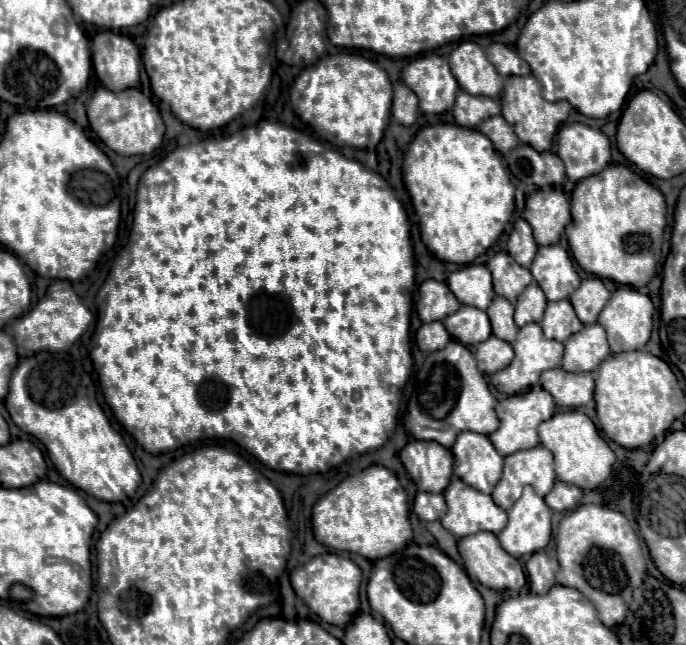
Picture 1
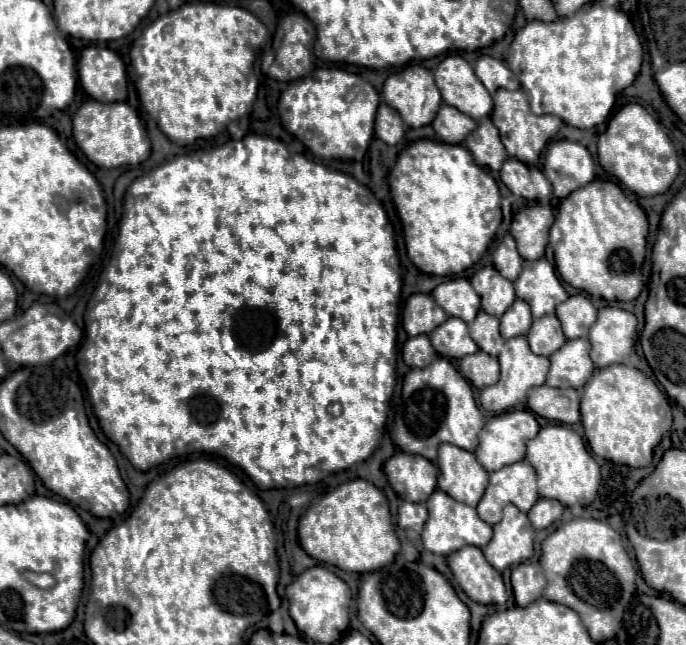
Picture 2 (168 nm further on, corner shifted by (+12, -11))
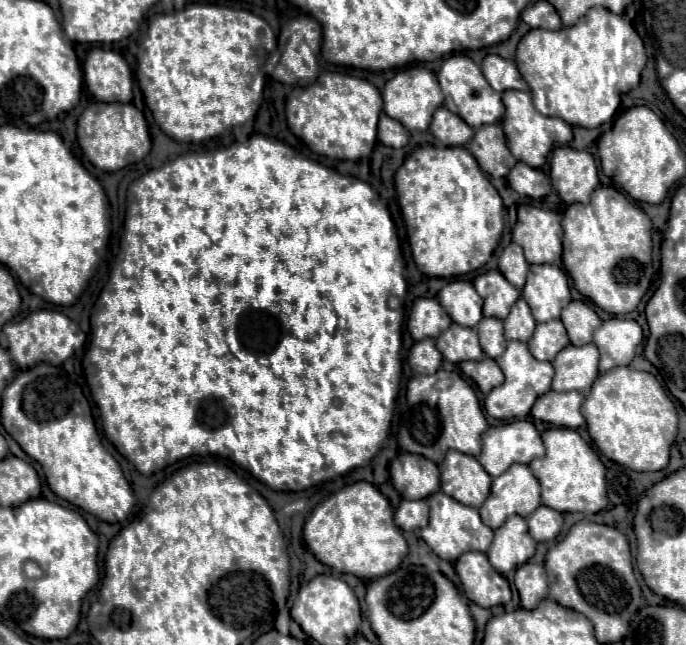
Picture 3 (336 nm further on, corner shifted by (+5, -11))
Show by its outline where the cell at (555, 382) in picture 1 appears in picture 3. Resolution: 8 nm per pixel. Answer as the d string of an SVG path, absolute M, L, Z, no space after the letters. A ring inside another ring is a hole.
M549 390L547 394L539 396L539 400L531 408L531 416L555 426L577 428L585 422L581 416L583 394L581 392L555 392Z

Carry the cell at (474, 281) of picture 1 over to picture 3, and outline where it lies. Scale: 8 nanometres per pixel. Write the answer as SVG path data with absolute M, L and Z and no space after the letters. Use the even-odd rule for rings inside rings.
M453 280L445 284L437 294L437 300L439 304L443 304L451 320L461 326L473 328L483 318L483 300L479 300L479 294L475 292L471 282Z

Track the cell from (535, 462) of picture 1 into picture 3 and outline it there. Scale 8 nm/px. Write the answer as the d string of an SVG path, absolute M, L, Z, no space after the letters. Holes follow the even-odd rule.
M513 464L501 476L493 478L491 494L479 508L479 514L481 520L495 530L507 516L519 514L527 518L539 504L539 480L535 480L527 464Z

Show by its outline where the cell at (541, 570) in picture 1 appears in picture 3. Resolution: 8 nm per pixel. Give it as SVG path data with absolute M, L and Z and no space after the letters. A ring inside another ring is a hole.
M527 562L527 564L519 566L517 574L515 574L515 586L521 596L521 606L525 610L535 608L549 594L545 566L535 564L535 562Z

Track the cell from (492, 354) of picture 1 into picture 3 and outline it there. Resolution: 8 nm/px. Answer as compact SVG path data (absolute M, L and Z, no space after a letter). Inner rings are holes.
M483 358L479 362L461 362L459 368L481 388L483 394L487 394L491 388L503 384L503 372L499 364L491 358Z

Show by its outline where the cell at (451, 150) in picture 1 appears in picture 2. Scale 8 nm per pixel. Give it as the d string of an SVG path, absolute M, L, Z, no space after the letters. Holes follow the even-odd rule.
M430 139L412 142L400 152L396 166L390 170L388 182L392 200L402 220L408 258L418 270L434 276L452 276L468 270L484 256L502 222L500 194L494 178L484 168L474 164L472 154L464 146Z

